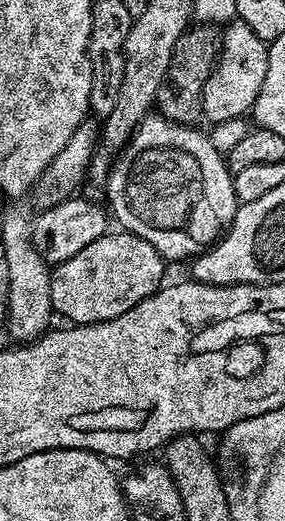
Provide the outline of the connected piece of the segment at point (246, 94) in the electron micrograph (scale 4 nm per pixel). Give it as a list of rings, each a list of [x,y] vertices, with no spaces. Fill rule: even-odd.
[[[243,21],[228,23],[221,35],[221,53],[217,64],[203,88],[201,112],[204,121],[216,124],[246,117],[259,96],[259,88],[263,88],[263,80],[267,80],[268,63],[269,47],[266,42],[255,36],[255,32],[251,32],[251,28]]]

